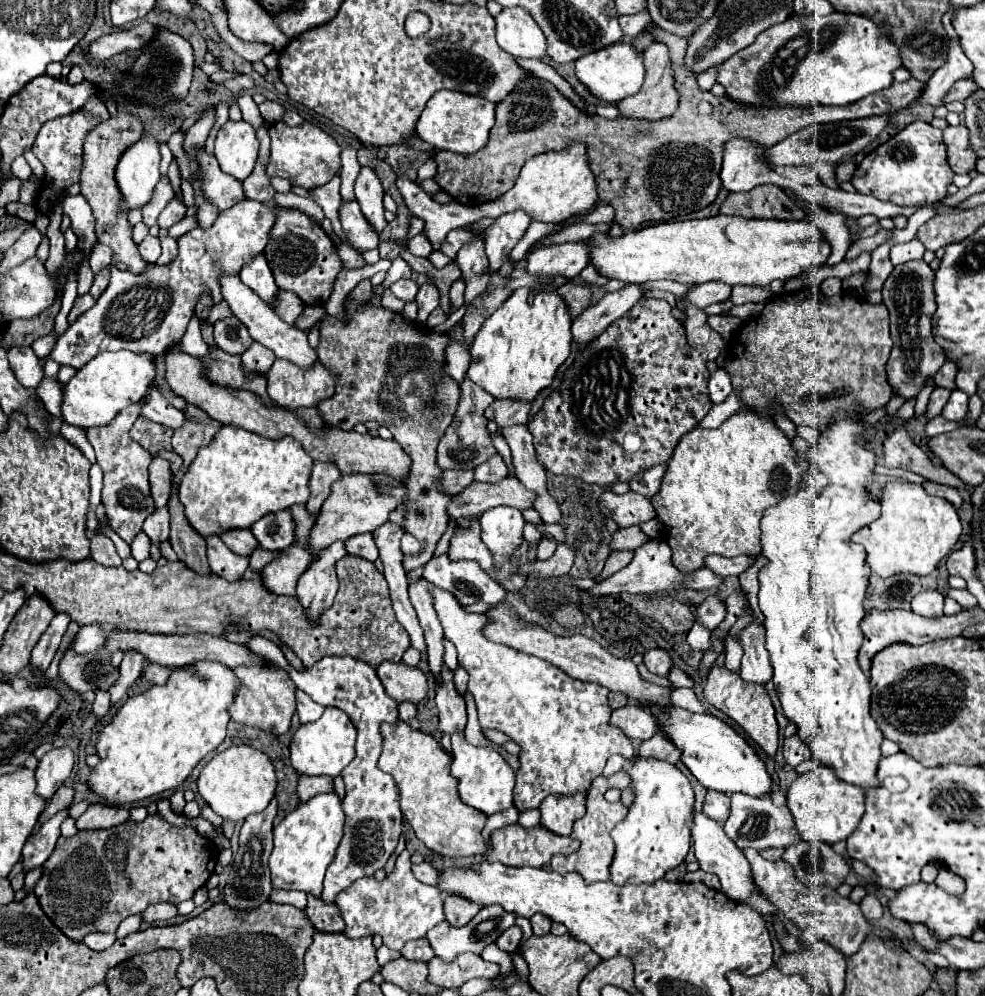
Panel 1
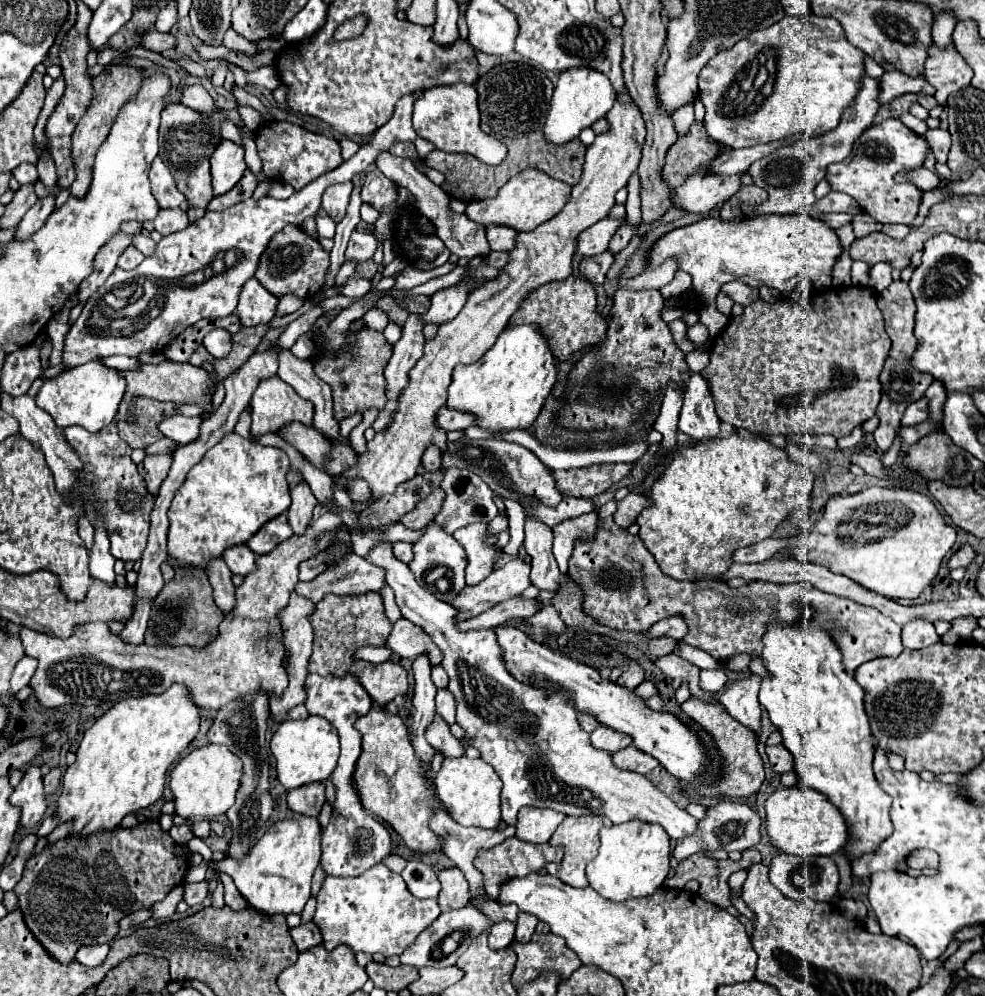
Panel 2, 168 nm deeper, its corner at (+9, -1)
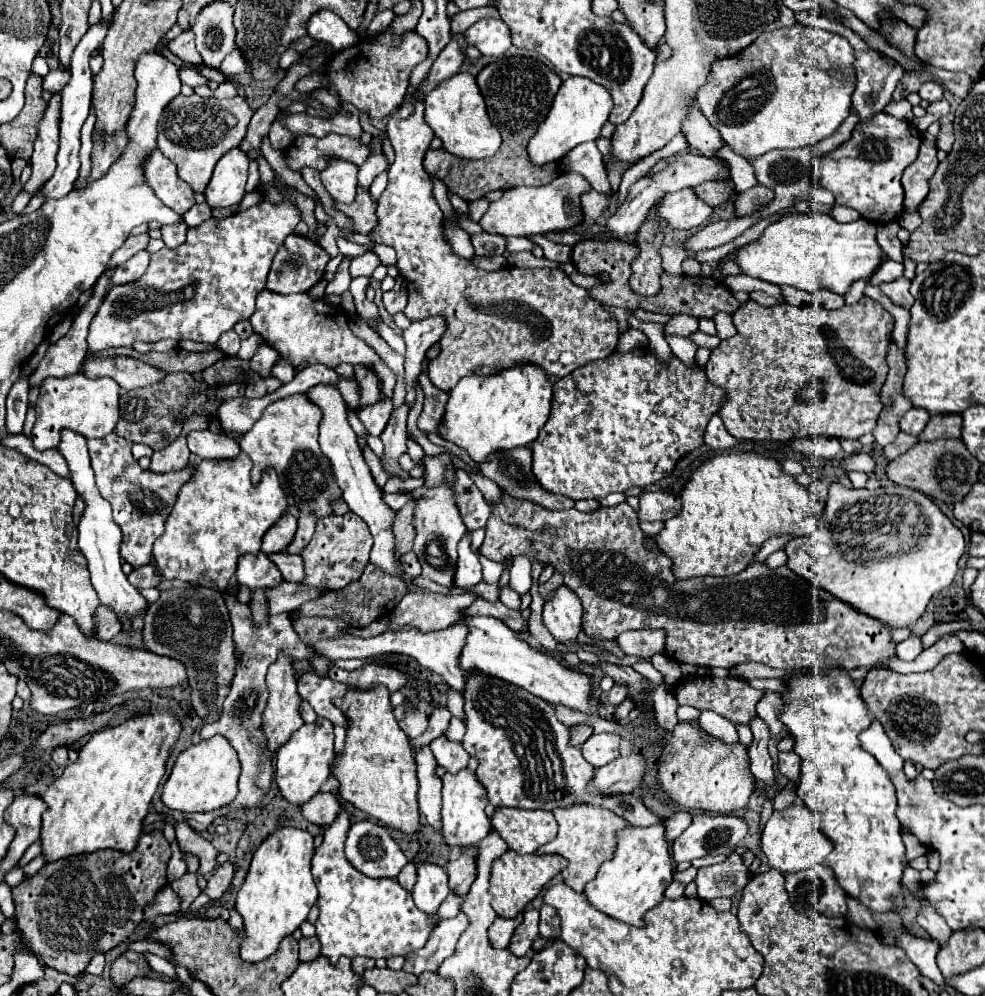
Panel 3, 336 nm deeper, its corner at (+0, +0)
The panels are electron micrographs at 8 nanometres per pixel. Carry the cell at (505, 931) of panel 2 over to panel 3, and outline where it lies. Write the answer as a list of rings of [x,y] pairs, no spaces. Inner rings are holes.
[[[523,916],[517,918],[495,918],[495,922],[489,928],[489,942],[493,948],[507,948],[515,928],[521,924]]]

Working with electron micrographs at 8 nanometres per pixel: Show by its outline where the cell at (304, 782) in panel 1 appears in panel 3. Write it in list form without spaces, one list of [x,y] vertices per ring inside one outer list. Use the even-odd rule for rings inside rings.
[[[319,792],[315,798],[311,798],[311,800],[301,808],[303,816],[305,816],[309,822],[313,822],[313,824],[317,824],[317,826],[321,826],[321,828],[331,826],[331,824],[335,822],[335,818],[337,818],[339,810],[341,810],[339,800],[337,800],[333,794],[329,794],[329,792]]]

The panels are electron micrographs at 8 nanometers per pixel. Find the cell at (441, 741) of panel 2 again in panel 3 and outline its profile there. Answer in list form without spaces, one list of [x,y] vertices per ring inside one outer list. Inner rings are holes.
[[[443,736],[433,740],[429,744],[429,748],[431,748],[433,756],[435,756],[435,762],[439,766],[443,766],[449,774],[457,774],[469,762],[469,754],[463,750],[463,746],[459,742],[449,742]]]

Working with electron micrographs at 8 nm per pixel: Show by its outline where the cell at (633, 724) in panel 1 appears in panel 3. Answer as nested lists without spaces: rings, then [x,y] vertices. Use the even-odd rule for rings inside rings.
[[[593,734],[585,744],[581,744],[581,754],[591,766],[601,768],[615,758],[619,758],[619,742],[617,734]]]

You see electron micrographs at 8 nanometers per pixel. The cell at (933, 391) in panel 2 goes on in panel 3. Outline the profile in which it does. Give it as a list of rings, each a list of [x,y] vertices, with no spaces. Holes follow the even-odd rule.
[[[961,416],[931,418],[925,430],[919,434],[919,442],[933,442],[937,438],[959,438],[961,436]]]

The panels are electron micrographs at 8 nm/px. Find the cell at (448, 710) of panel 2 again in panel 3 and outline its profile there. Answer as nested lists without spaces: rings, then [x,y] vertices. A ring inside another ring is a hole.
[[[435,708],[433,714],[431,714],[431,718],[429,718],[429,728],[427,728],[421,736],[417,736],[415,740],[411,740],[413,752],[417,752],[417,750],[423,748],[425,744],[431,744],[437,736],[441,736],[441,734],[447,730],[447,726],[449,726],[451,716],[453,716],[453,714],[451,714],[447,708]]]

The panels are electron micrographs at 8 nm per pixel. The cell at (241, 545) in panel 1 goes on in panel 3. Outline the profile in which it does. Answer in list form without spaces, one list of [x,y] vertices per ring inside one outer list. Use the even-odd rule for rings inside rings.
[[[259,552],[257,556],[245,554],[239,560],[239,566],[237,566],[237,582],[241,586],[247,586],[249,590],[275,588],[277,584],[283,582],[283,576],[281,576],[279,568],[263,552]]]

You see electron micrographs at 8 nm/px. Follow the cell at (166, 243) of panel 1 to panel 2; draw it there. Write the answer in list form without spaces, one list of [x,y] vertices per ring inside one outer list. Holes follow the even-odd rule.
[[[136,235],[132,241],[134,247],[138,247],[146,257],[150,257],[156,251],[156,241],[152,241],[148,235]]]

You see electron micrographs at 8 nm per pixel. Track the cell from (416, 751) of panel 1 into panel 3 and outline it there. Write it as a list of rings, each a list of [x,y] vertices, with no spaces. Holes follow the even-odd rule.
[[[373,684],[371,688],[351,688],[343,698],[335,698],[333,704],[343,710],[347,716],[347,740],[343,746],[343,752],[335,756],[331,762],[331,774],[339,782],[339,796],[353,804],[357,810],[369,814],[371,818],[383,822],[389,828],[397,828],[405,834],[413,834],[421,828],[419,824],[419,806],[417,806],[417,764],[415,764],[415,754],[411,750],[411,742],[407,734],[399,728],[395,716],[393,716],[393,706],[389,702],[389,690],[381,684]]]

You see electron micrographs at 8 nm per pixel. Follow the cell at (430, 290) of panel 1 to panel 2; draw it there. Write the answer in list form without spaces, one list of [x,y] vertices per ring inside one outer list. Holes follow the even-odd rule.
[[[410,313],[404,327],[402,327],[402,337],[394,345],[394,353],[390,357],[390,363],[384,369],[386,381],[388,381],[388,403],[384,411],[380,411],[378,419],[374,421],[374,431],[382,431],[390,423],[390,415],[396,409],[396,399],[402,393],[402,389],[408,383],[408,371],[414,367],[416,359],[422,355],[424,347],[424,335],[422,335],[422,317],[416,313]]]

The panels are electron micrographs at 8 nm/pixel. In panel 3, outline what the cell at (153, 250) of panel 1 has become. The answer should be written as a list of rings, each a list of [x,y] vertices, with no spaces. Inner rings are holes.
[[[141,250],[139,254],[135,254],[133,258],[129,258],[129,260],[125,262],[125,266],[119,266],[119,270],[113,272],[107,292],[109,292],[111,288],[115,288],[115,286],[131,284],[131,282],[139,280],[139,278],[147,272],[147,266],[149,266],[149,252]]]

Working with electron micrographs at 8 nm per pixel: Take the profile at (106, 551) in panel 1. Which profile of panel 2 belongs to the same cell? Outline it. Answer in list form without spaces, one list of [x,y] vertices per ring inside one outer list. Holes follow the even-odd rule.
[[[82,516],[78,520],[78,533],[84,541],[86,548],[88,550],[92,549],[92,544],[94,541],[94,528],[86,516]]]

